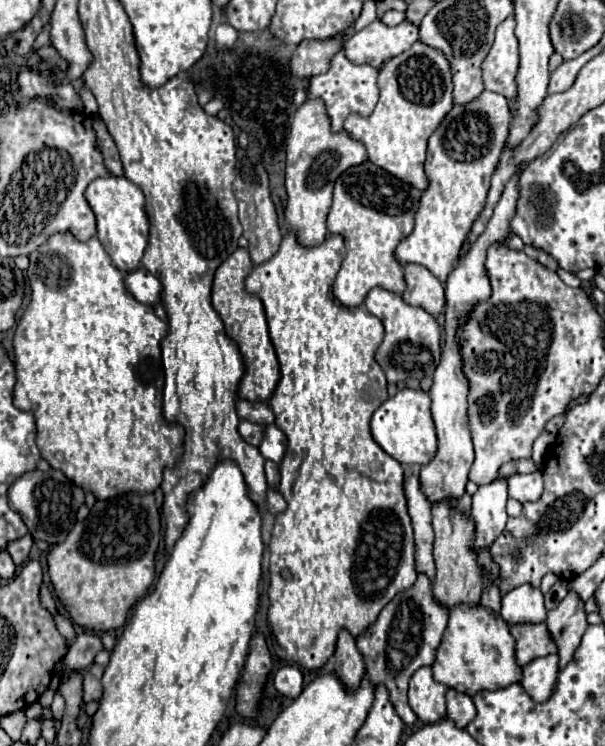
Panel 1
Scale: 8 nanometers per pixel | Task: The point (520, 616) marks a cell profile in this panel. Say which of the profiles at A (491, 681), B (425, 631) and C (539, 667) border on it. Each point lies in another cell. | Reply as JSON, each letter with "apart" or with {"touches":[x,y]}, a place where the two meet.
{"A":{"touches":[504,619]},"B":"apart","C":"apart"}

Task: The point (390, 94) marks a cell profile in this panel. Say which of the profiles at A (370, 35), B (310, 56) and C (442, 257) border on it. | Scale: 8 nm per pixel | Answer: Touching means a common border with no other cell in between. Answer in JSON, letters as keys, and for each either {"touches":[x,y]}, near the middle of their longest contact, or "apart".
{"A":{"touches":[398,53]},"B":"apart","C":{"touches":[426,147]}}

